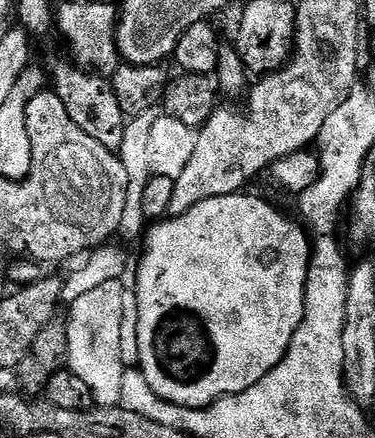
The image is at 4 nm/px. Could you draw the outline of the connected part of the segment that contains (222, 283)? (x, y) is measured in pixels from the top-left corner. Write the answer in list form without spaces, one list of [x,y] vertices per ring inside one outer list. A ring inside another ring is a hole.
[[[238,192],[227,196],[215,196],[195,204],[186,214],[166,217],[158,221],[149,230],[145,238],[145,255],[141,258],[141,267],[137,270],[137,358],[139,369],[144,372],[147,384],[163,400],[187,408],[203,408],[229,394],[247,392],[251,384],[259,384],[271,368],[283,360],[289,350],[295,332],[301,327],[305,315],[305,285],[309,271],[311,239],[300,221],[288,218],[281,210],[276,210],[269,202],[256,198],[250,192]]]

